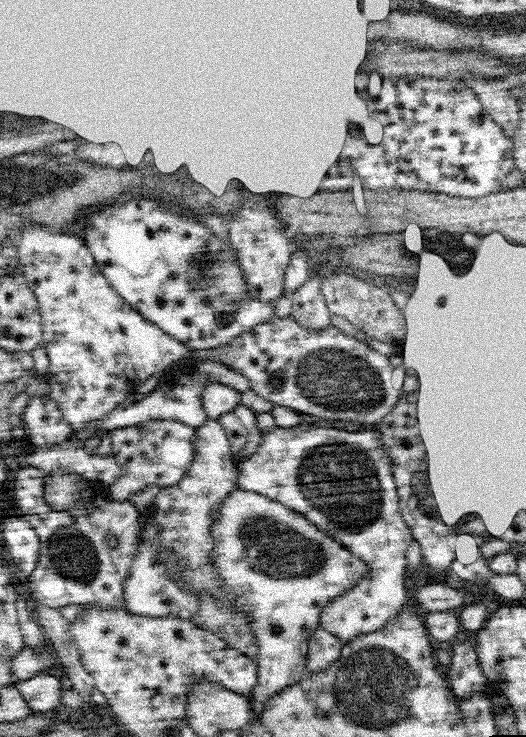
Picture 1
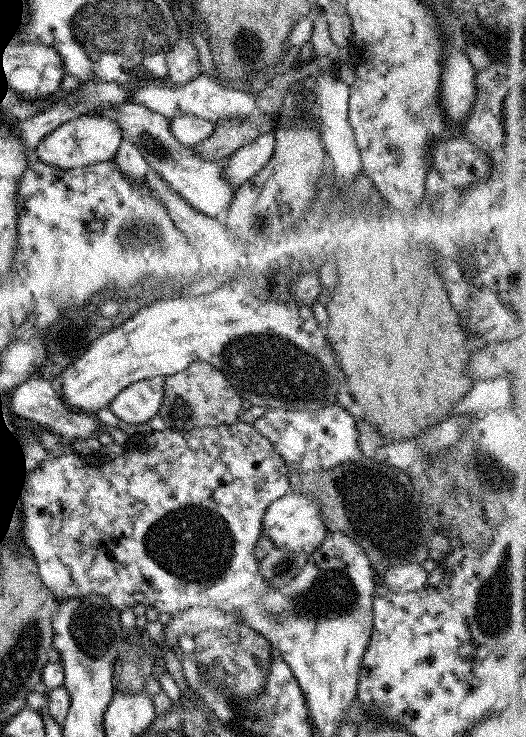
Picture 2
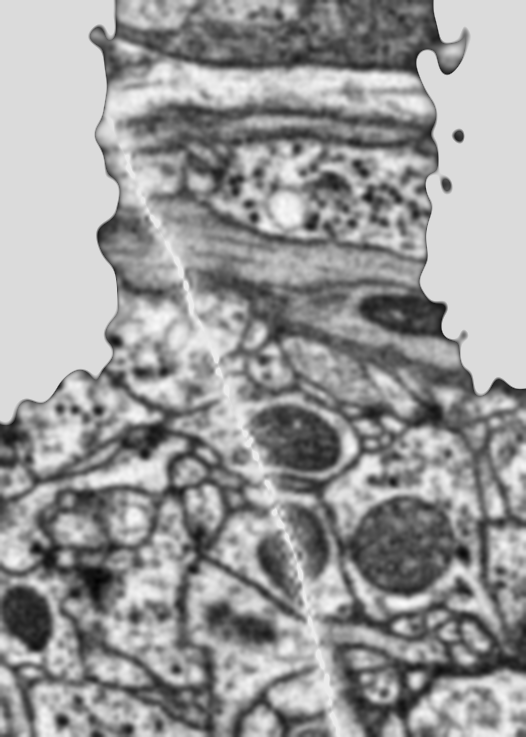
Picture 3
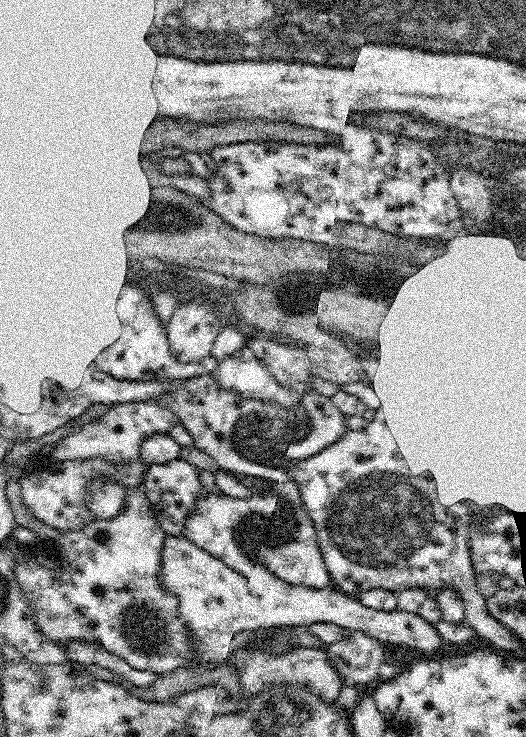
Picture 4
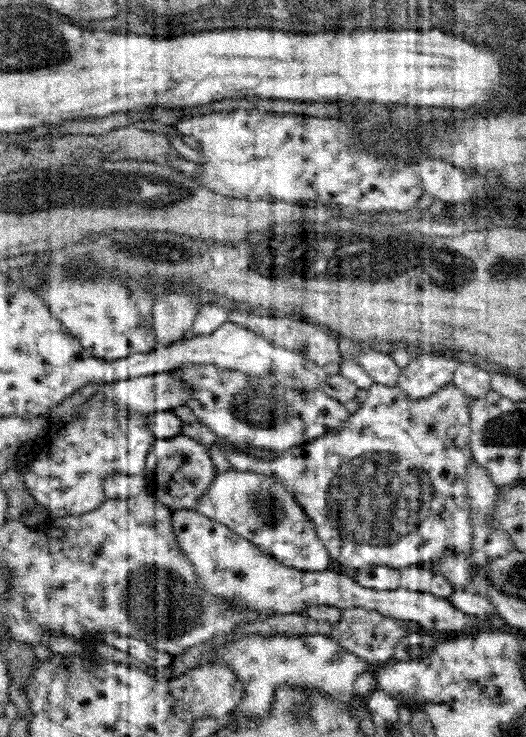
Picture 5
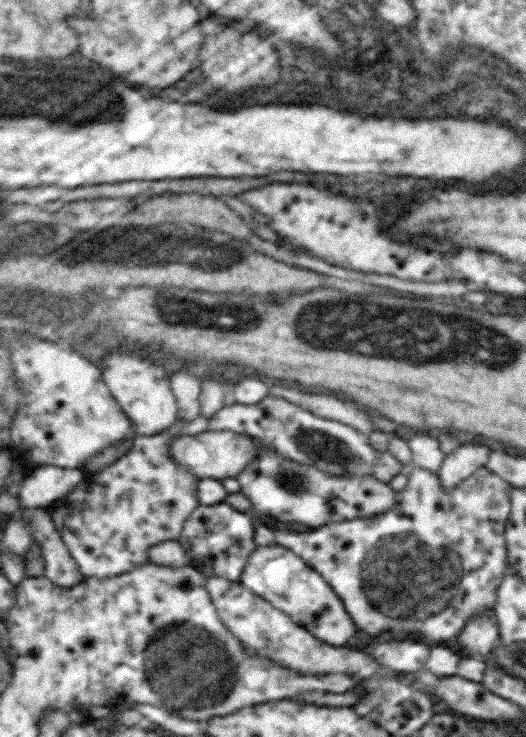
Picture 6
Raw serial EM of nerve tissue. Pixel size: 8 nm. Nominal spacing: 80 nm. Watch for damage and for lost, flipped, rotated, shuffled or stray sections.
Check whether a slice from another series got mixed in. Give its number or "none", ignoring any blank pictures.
2

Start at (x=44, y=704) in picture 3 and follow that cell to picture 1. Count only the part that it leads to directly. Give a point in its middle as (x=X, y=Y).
(x=144, y=665)

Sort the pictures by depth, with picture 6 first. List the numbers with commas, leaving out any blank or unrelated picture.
6, 5, 4, 3, 1

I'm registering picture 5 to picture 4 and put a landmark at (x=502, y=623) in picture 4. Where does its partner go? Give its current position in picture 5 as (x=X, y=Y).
(x=509, y=592)

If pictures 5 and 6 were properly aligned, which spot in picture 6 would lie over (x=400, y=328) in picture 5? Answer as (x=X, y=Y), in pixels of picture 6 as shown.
(x=443, y=408)

